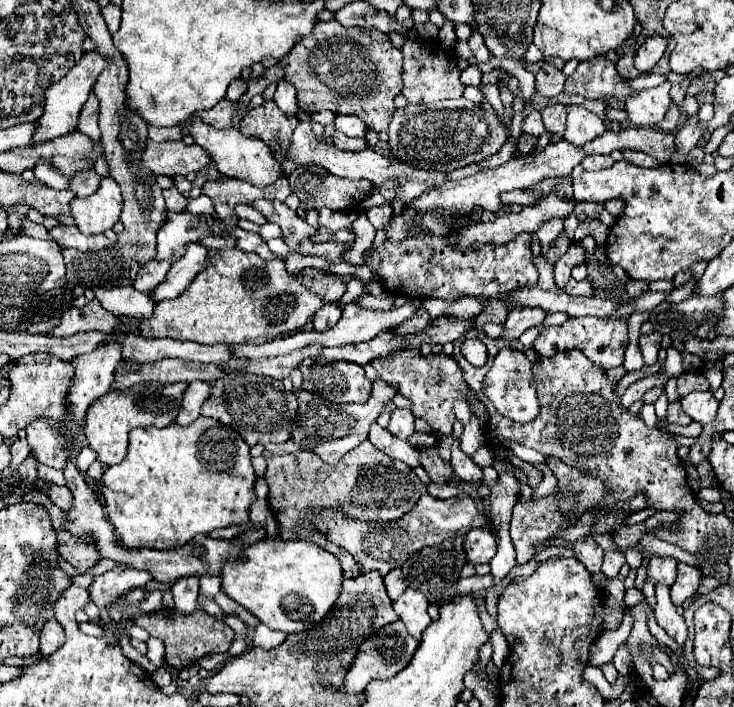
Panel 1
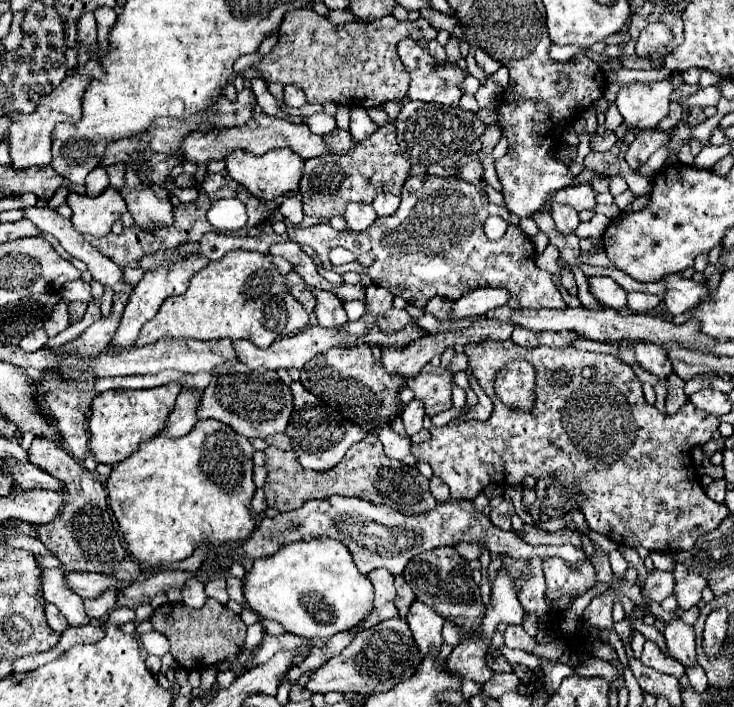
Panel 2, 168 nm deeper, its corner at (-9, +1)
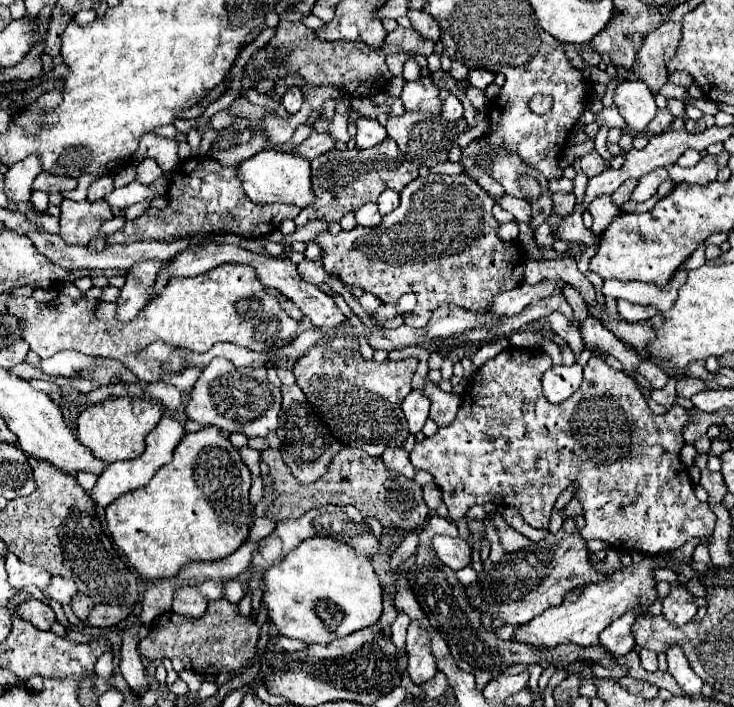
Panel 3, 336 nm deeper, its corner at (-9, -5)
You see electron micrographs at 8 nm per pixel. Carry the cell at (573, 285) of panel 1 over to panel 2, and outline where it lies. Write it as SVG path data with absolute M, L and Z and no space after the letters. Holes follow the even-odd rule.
M588 278L588 284L596 300L606 304L608 308L624 310L628 306L628 300L626 300L628 292L622 286L618 286L612 278Z

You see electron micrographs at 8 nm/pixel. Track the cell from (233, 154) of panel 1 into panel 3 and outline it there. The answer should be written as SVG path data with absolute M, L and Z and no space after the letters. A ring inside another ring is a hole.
M262 150L238 166L238 178L242 182L246 196L258 204L286 202L286 204L296 204L304 208L314 200L314 194L310 188L310 160L300 156L282 154L276 150Z

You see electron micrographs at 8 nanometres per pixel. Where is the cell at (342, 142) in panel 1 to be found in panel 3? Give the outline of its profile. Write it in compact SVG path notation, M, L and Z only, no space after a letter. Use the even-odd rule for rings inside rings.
M312 132L312 134L298 146L298 156L306 158L306 160L314 160L314 158L318 158L318 156L322 156L322 154L334 150L334 148L336 148L336 146L334 146L332 136Z

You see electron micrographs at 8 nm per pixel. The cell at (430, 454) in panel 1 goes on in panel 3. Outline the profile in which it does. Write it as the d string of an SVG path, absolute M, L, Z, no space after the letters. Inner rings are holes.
M506 348L502 350L496 358L488 360L470 380L468 380L468 386L466 386L466 392L462 396L462 406L456 414L456 420L450 424L450 426L444 426L444 428L438 428L438 432L430 438L424 438L424 442L416 444L414 450L410 452L410 460L412 464L418 468L418 470L426 470L434 476L434 482L440 486L442 490L442 498L444 498L444 504L450 512L450 518L456 522L460 520L468 508L476 506L476 504L486 504L486 502L492 502L496 506L516 506L520 508L520 514L522 518L534 526L534 528L542 528L546 530L550 526L550 518L552 518L552 508L554 508L554 502L556 498L568 488L568 486L574 486L574 498L580 500L582 504L582 510L584 510L584 518L586 518L586 526L584 526L584 540L604 540L608 542L616 552L640 552L640 554L646 554L646 556L656 556L660 552L672 552L680 546L684 546L688 540L692 538L704 538L704 536L710 536L714 532L714 524L716 524L716 514L710 510L708 504L700 502L696 496L694 496L694 486L692 486L692 480L680 460L680 448L684 446L684 436L682 436L682 430L684 426L690 424L692 416L690 416L690 410L688 408L682 408L682 406L672 406L670 412L666 412L666 416L656 416L652 414L652 410L648 408L646 404L646 398L642 394L642 390L638 388L638 384L622 370L614 370L610 368L604 360L600 360L598 356L590 358L586 368L584 368L584 382L580 386L578 392L574 392L568 400L560 402L560 404L550 404L544 394L542 394L542 384L540 384L540 378L544 374L544 370L548 370L552 366L552 358L542 352L542 350L516 350L516 348Z

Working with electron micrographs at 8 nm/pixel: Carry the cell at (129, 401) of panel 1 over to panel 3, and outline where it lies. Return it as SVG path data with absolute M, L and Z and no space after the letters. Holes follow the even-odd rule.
M108 398L100 404L88 406L78 416L78 440L104 464L132 460L144 452L146 436L156 428L162 414L164 406L146 398Z

